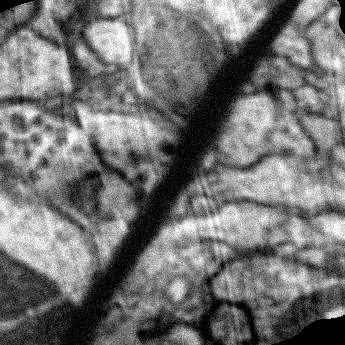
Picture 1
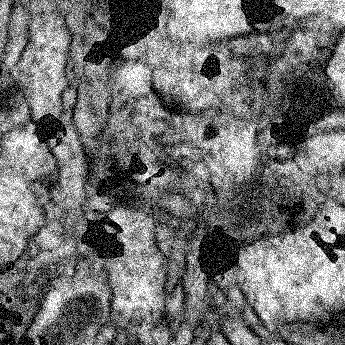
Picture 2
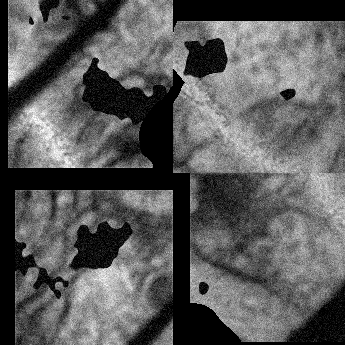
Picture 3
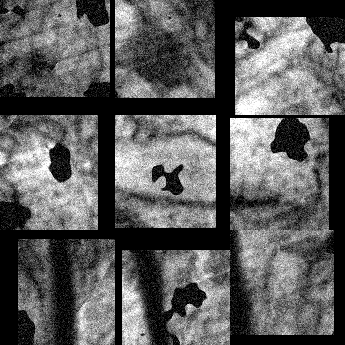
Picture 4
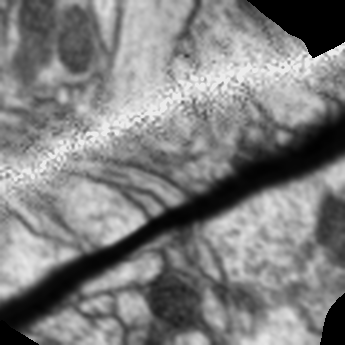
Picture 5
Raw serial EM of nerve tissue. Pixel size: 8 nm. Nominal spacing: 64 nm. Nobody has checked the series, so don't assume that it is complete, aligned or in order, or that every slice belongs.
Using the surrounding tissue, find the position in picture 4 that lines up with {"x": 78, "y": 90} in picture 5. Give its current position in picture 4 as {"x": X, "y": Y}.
{"x": 97, "y": 335}

